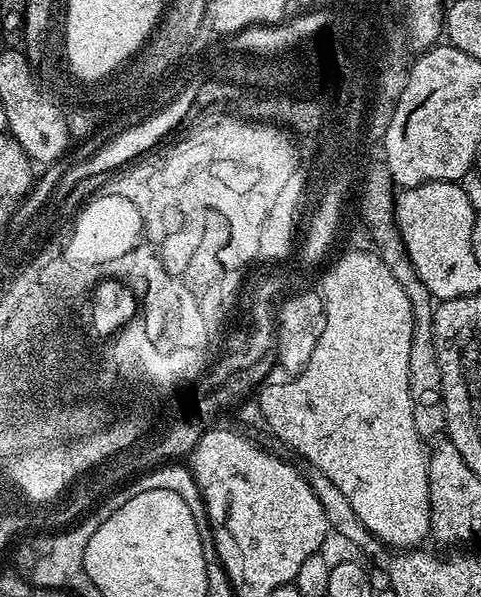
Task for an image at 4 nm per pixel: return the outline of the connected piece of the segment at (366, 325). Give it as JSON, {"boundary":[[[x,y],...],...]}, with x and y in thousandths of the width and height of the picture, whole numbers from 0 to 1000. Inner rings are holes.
{"boundary":[[[736,419],[730,425],[719,425],[678,461],[669,466],[665,491],[676,506],[680,541],[674,544],[674,556],[667,558],[663,575],[657,576],[655,588],[638,615],[620,628],[605,631],[590,640],[557,640],[534,655],[536,687],[553,698],[553,714],[588,740],[595,747],[605,747],[613,754],[620,767],[644,772],[715,824],[715,832],[723,836],[723,844],[732,844],[732,858],[748,864],[748,878],[765,884],[778,899],[786,903],[796,916],[819,915],[830,923],[869,918],[894,894],[894,826],[890,824],[890,791],[886,777],[890,772],[888,755],[877,755],[879,735],[871,734],[865,724],[865,710],[857,705],[857,670],[848,657],[848,583],[857,583],[857,549],[861,548],[861,531],[857,529],[857,509],[848,509],[848,496],[840,496],[840,482],[823,476],[823,462],[807,456],[807,449],[796,442],[784,424],[761,419]]]}

